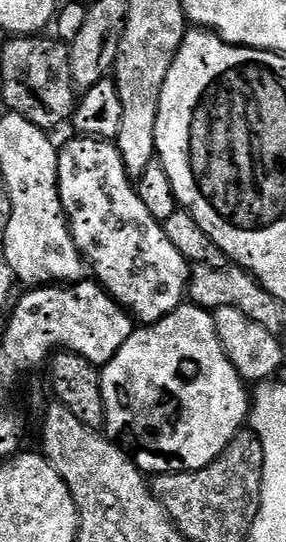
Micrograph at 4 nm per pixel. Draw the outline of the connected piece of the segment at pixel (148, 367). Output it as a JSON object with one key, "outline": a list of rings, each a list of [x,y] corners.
{"outline":[[[194,304],[179,306],[159,322],[140,325],[121,344],[121,352],[102,367],[101,377],[106,437],[133,455],[135,465],[151,476],[205,468],[244,429],[249,418],[249,390],[221,348],[214,313]]]}

